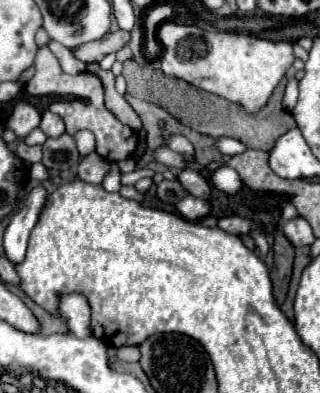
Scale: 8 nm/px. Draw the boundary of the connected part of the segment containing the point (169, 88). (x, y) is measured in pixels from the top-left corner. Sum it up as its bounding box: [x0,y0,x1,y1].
[122,61,296,151]

